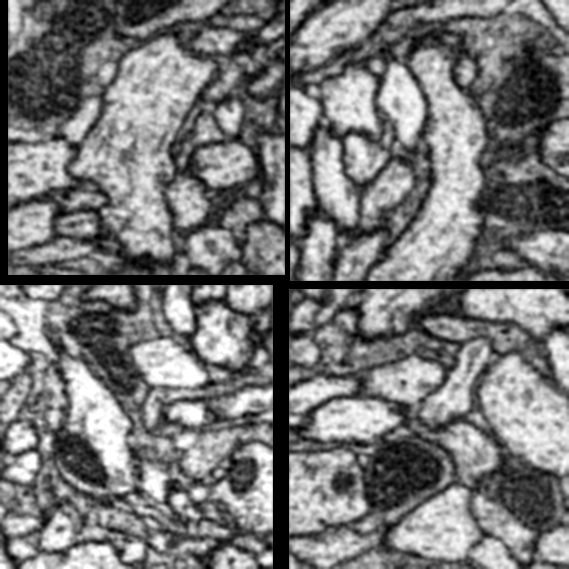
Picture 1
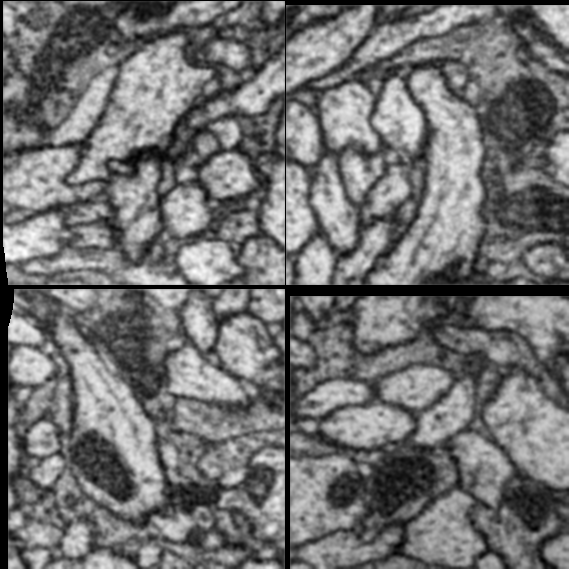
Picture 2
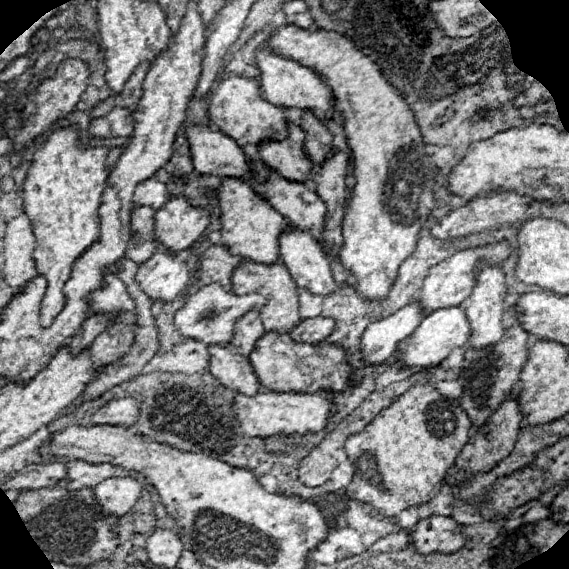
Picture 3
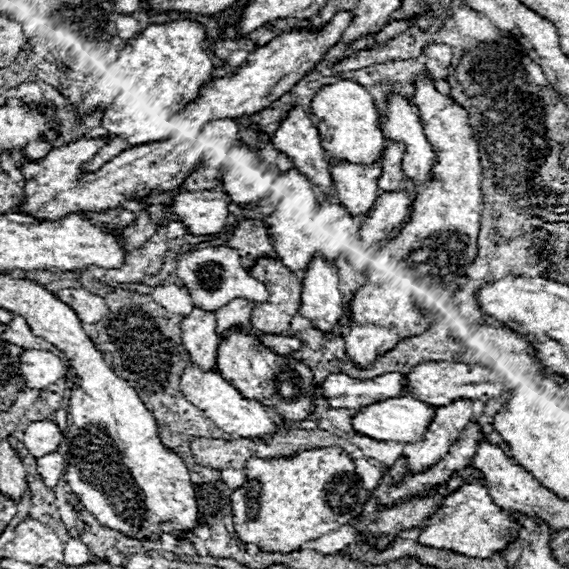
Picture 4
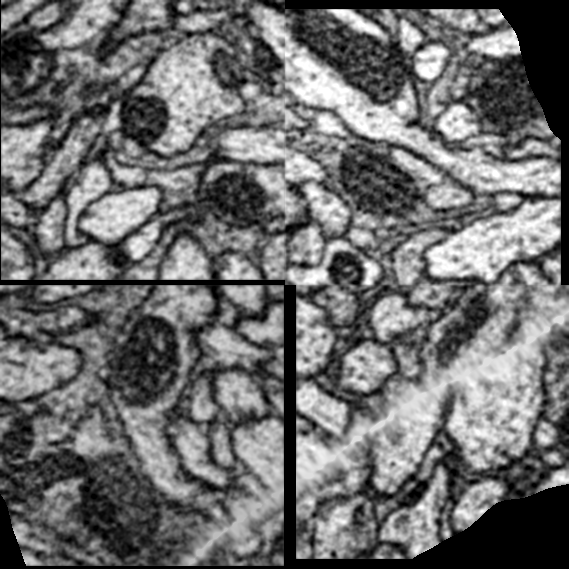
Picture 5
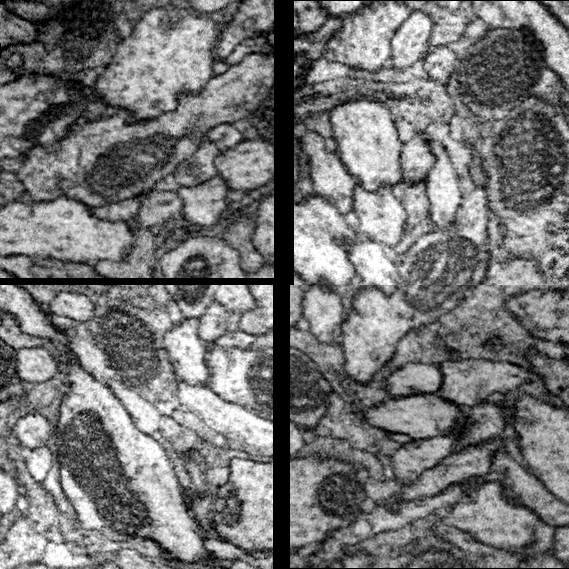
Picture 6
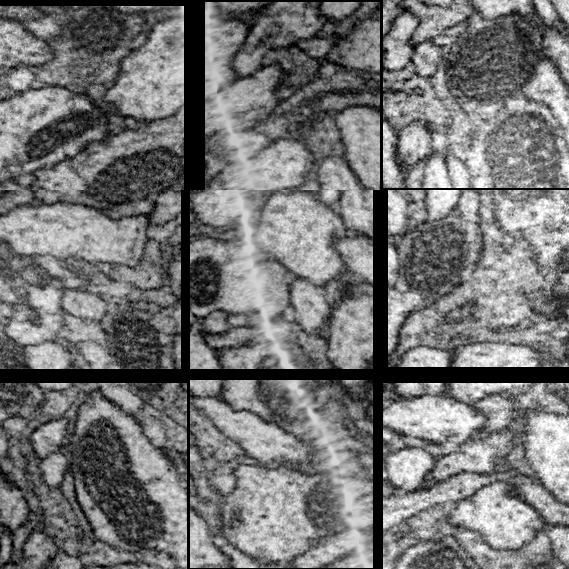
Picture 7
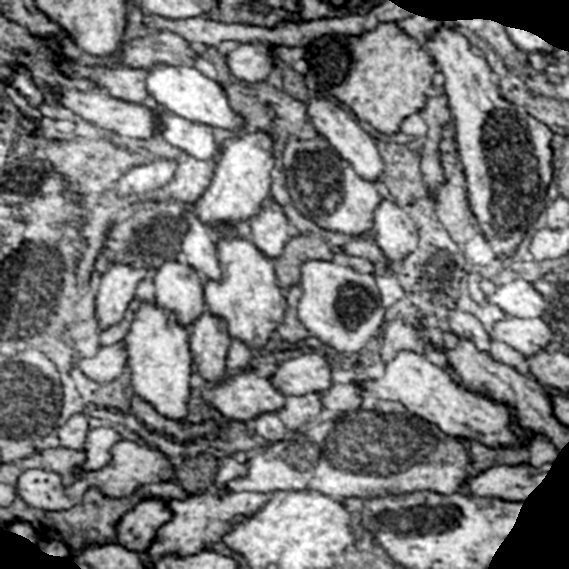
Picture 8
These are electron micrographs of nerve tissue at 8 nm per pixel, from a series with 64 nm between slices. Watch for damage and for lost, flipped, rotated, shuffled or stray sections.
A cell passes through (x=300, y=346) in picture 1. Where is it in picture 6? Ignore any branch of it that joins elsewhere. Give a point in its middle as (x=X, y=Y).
(x=242, y=340)

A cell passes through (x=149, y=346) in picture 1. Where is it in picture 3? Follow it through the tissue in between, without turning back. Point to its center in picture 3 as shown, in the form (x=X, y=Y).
(x=271, y=412)

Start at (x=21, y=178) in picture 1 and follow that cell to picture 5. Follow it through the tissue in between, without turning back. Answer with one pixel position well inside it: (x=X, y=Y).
(x=519, y=296)

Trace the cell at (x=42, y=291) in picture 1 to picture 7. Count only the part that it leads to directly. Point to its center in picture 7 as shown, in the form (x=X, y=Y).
(x=90, y=308)

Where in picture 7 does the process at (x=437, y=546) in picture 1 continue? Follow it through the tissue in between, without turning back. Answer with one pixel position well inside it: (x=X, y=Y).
(x=507, y=522)

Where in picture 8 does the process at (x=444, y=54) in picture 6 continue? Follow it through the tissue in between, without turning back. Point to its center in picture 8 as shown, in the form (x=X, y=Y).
(x=72, y=433)

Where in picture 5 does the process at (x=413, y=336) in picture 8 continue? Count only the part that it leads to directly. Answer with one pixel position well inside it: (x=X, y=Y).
(x=406, y=261)

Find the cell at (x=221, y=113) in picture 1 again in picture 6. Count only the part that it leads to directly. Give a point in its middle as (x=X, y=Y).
(x=225, y=136)

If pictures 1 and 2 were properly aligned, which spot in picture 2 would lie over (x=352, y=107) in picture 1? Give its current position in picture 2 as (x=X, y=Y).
(x=348, y=115)

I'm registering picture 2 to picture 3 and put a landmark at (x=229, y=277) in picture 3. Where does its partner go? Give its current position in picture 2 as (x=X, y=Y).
(x=246, y=247)

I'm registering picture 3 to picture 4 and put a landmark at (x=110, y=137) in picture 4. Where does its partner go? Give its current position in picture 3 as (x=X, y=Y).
(x=49, y=262)

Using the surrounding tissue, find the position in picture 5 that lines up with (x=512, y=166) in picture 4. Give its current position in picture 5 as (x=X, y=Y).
(x=113, y=488)

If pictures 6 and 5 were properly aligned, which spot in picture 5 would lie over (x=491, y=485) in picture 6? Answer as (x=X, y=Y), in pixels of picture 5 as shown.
(x=11, y=187)

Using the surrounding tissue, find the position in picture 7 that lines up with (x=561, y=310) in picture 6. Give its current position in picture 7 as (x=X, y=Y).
(x=562, y=293)

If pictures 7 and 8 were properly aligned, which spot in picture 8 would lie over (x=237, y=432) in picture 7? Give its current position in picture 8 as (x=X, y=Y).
(x=380, y=169)

